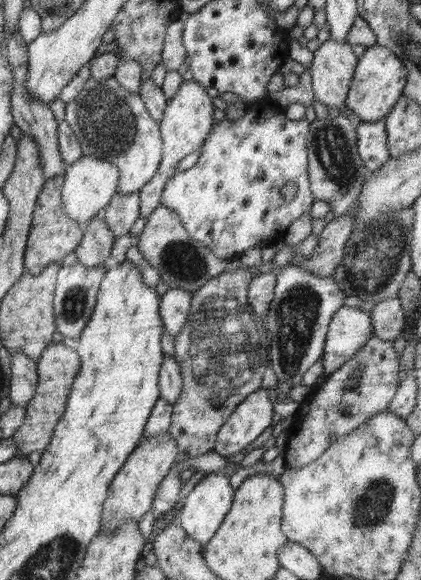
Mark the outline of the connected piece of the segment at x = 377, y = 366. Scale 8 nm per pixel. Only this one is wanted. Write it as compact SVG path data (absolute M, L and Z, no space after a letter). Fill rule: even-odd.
M373 335L358 352L348 359L337 371L330 373L328 378L318 386L313 385L307 397L300 403L296 413L290 417L292 424L288 427L285 437L285 451L283 453L287 468L305 467L315 461L335 440L350 434L367 419L388 410L389 402L394 398L398 388L400 359L397 357L393 341L385 341Z

